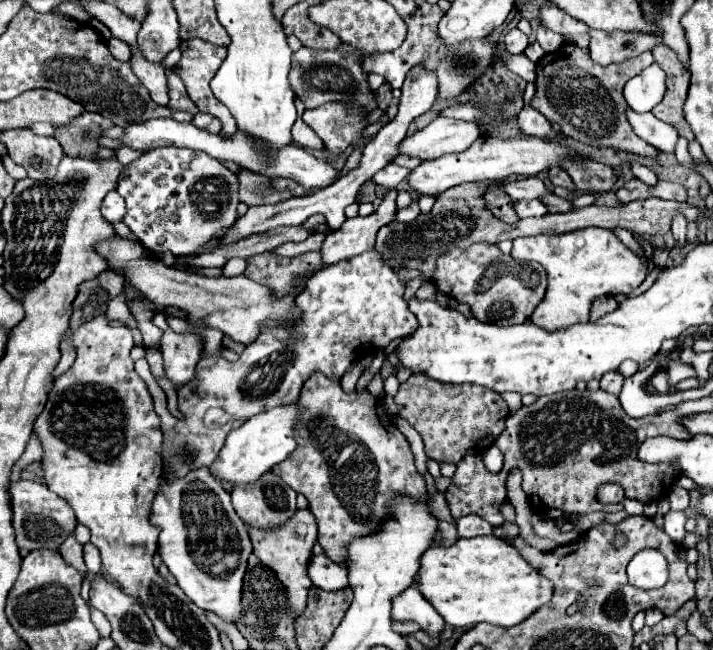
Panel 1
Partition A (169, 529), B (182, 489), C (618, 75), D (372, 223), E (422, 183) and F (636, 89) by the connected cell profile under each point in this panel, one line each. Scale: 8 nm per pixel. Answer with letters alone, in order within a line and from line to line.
A B
C
D
E
F

